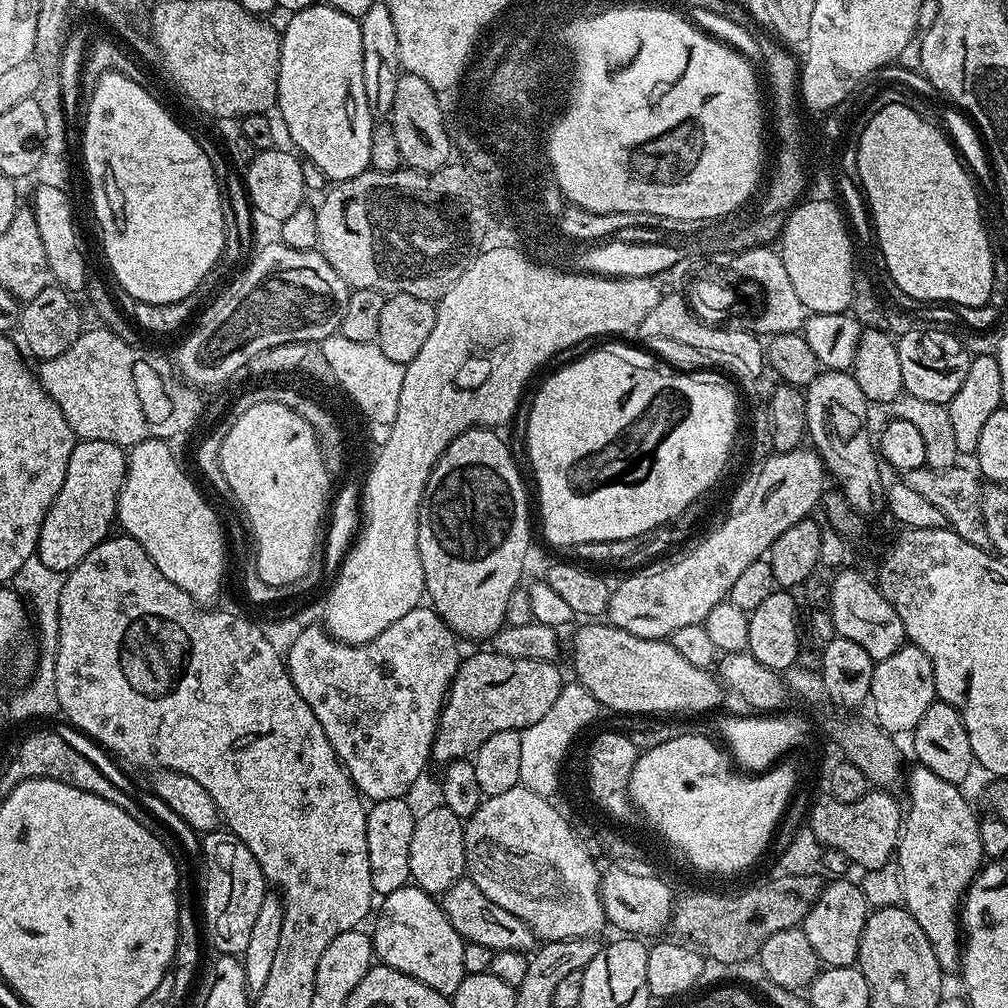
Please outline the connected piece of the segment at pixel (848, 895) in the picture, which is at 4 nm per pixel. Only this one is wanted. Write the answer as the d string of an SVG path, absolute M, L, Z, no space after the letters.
M832 878L821 887L820 896L806 914L802 925L821 965L829 968L851 968L856 964L858 946L862 942L862 930L868 921L869 911L868 899L859 883L852 881L851 884L848 878Z

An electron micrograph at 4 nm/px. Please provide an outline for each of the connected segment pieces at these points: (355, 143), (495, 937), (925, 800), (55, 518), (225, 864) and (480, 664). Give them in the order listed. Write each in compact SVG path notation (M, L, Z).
M326 2L293 12L287 19L288 25L282 28L280 37L276 108L284 119L289 138L297 144L295 147L299 155L324 172L329 181L349 180L369 171L374 117L366 98L366 82L362 82L362 30L359 19L342 14L342 10L334 10Z
M461 878L445 890L442 894L442 907L454 930L458 930L458 934L466 942L490 946L493 952L514 950L528 954L537 947L538 937L530 930L530 926L522 922L522 918L514 918L510 910L502 910L498 902L490 902L490 898L471 878Z
M919 766L913 767L913 772L906 776L906 784L908 780L908 804L906 800L906 815L902 820L902 831L900 833L900 842L896 845L894 853L894 863L898 866L898 870L902 874L902 894L904 895L903 907L907 908L908 913L914 918L914 922L918 922L918 926L922 926L922 930L926 930L926 938L930 938L930 946L934 946L934 958L938 958L940 967L945 973L952 974L957 971L960 957L962 955L962 929L960 926L960 909L964 899L964 894L972 884L973 878L980 873L982 865L985 863L986 857L982 850L982 838L980 837L980 820L978 816L972 813L972 808L968 805L966 797L960 793L961 789L957 785L943 781L938 778L938 774L931 773L930 770Z
M80 440L73 443L70 454L70 466L66 466L66 479L62 481L62 490L58 490L58 498L50 506L46 518L42 522L42 530L38 538L36 554L40 556L43 565L50 566L52 570L65 574L72 571L78 562L94 546L98 546L110 535L108 527L113 526L116 517L116 503L119 500L119 492L124 484L127 474L128 459L125 449L119 448L114 442L94 442L93 440Z
M217 830L207 833L202 840L202 859L204 858L204 916L202 912L202 932L217 949L217 953L239 957L246 950L246 942L250 938L250 930L258 918L258 909L262 906L262 898L266 891L266 881L262 874L262 866L258 866L258 858L250 854L250 850L234 833Z
M495 650L465 655L448 687L448 698L440 711L432 760L447 766L453 760L471 757L490 734L502 730L520 732L534 726L554 706L562 687L555 663L530 658L510 658Z

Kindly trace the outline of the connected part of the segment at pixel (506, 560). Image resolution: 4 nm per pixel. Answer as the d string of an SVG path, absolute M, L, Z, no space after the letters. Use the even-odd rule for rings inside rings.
M471 428L450 446L438 458L434 470L428 476L424 497L420 503L420 517L418 518L418 554L422 558L422 574L424 575L424 591L431 607L436 609L440 617L448 623L448 627L456 633L457 637L468 640L484 640L496 635L501 628L505 627L506 602L510 602L510 594L521 587L520 575L524 572L524 563L528 560L528 492L524 489L524 480L520 477L520 468L516 465L516 460L512 457L512 452L508 449L506 441L500 437L499 431L490 428Z

